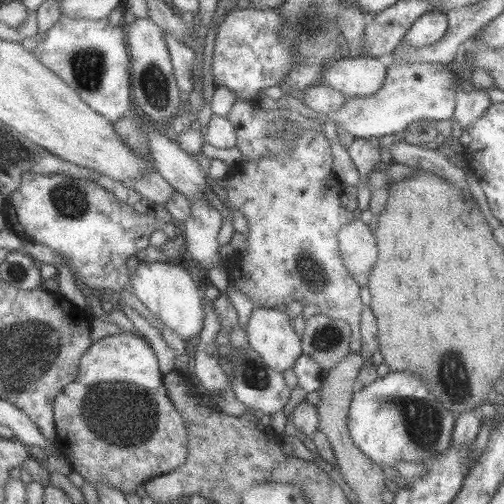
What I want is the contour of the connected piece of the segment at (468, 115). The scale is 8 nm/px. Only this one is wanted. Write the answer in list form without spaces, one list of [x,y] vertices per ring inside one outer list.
[[[485,87],[469,89],[469,93],[467,90],[458,88],[453,118],[455,118],[454,121],[459,121],[462,130],[466,130],[468,125],[478,121],[484,115],[484,111],[492,104],[489,97],[491,92],[493,92],[492,88]]]

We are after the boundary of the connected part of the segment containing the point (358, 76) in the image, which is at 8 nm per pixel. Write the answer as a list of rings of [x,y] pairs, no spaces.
[[[344,56],[328,62],[319,84],[342,92],[348,99],[372,95],[382,88],[387,61],[370,56]]]

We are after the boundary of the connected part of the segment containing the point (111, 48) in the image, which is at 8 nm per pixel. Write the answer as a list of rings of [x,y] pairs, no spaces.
[[[62,14],[45,32],[35,49],[35,55],[73,86],[90,108],[115,123],[135,110],[126,36],[123,25],[114,26],[107,18],[75,19]]]

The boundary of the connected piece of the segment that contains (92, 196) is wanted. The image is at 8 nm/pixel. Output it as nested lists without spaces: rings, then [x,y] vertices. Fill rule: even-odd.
[[[26,173],[22,186],[7,200],[4,211],[8,225],[12,226],[22,239],[41,243],[66,258],[73,268],[77,282],[84,282],[95,292],[100,288],[120,292],[124,290],[129,284],[130,274],[126,260],[151,245],[152,234],[161,228],[156,217],[135,212],[132,206],[121,202],[112,192],[93,181],[74,178],[68,174]]]

